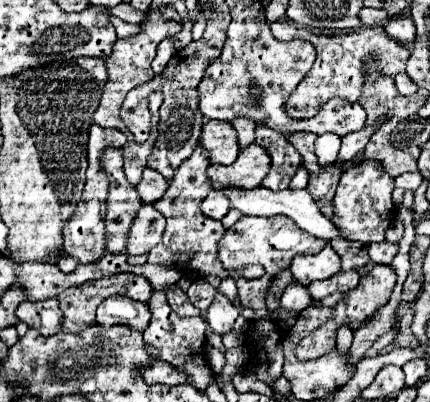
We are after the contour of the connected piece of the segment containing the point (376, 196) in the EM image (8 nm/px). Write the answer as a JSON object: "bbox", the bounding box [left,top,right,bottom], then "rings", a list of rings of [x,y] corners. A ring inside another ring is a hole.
{"bbox":[332,160,394,244],"rings":[[[364,160],[352,168],[348,168],[338,184],[334,196],[334,218],[332,222],[338,226],[344,238],[358,240],[364,244],[384,242],[386,228],[394,220],[394,204],[392,204],[394,178],[388,176],[376,160]]]}

